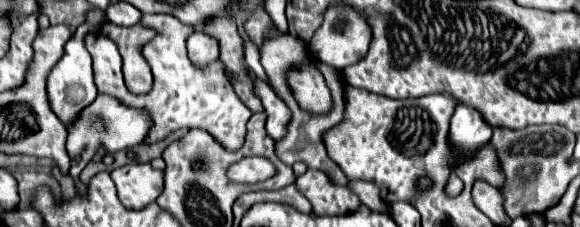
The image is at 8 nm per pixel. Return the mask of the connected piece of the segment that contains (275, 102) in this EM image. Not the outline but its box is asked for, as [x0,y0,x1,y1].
[249,70,291,140]

